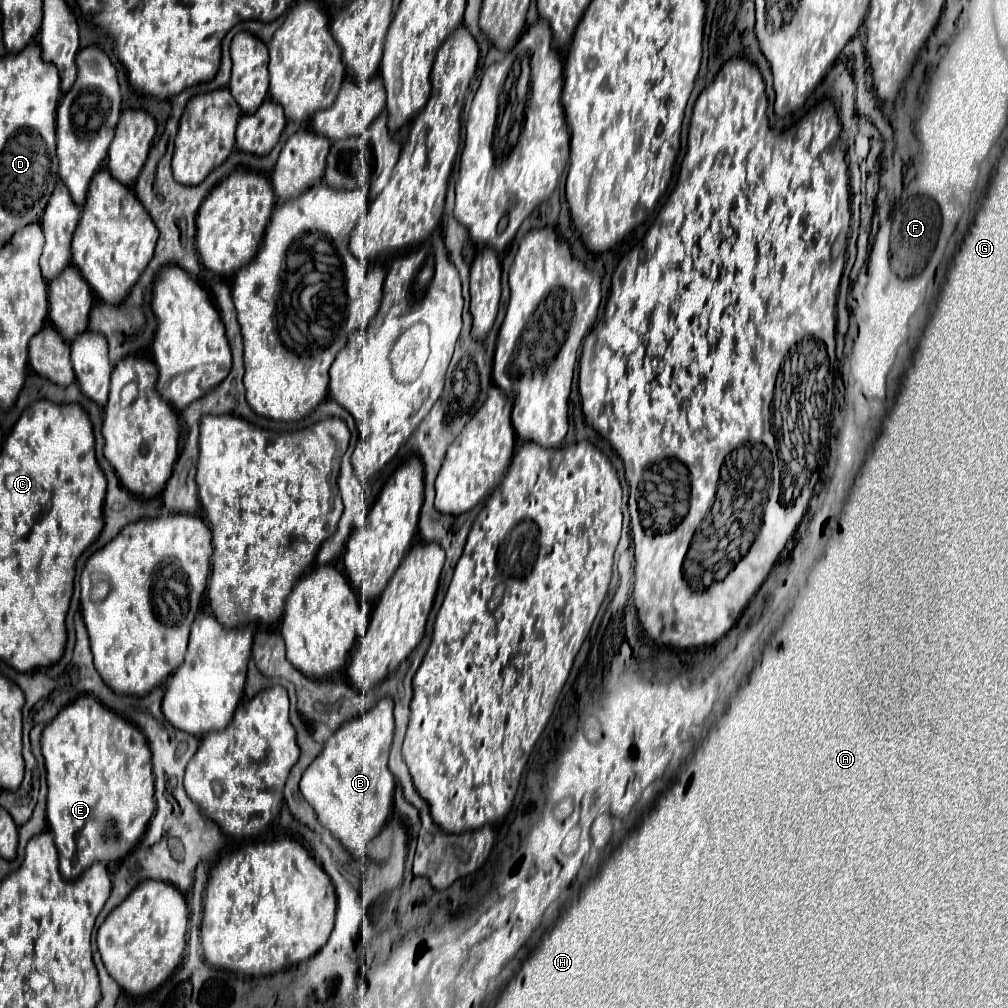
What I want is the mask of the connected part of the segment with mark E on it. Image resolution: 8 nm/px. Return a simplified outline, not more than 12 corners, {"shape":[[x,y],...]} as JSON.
{"shape":[[82,695],[46,725],[46,815],[72,881],[154,815],[144,733]]}

